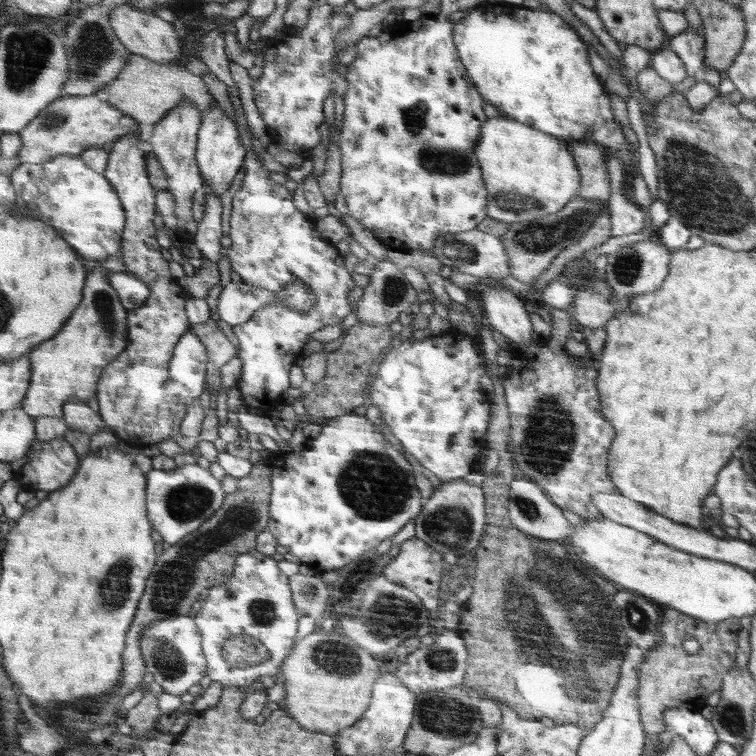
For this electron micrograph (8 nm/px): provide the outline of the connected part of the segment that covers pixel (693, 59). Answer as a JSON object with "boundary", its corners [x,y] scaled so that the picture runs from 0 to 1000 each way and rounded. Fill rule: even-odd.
{"boundary":[[[914,36],[905,40],[903,44],[890,48],[886,53],[885,63],[889,65],[907,86],[909,101],[917,101],[929,90],[933,83],[931,71],[931,42],[921,41]]]}

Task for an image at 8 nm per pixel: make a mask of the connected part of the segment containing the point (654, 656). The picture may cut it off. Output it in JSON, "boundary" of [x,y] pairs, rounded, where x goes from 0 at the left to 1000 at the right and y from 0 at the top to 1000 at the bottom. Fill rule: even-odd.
{"boundary":[[[882,803],[876,815],[874,845],[869,853],[865,853],[856,862],[854,873],[849,876],[849,894],[847,897],[847,911],[844,913],[849,959],[852,959],[856,976],[860,976],[860,983],[868,989],[873,989],[872,972],[881,967],[878,955],[881,939],[907,937],[907,939],[929,942],[929,929],[926,926],[934,926],[937,921],[944,921],[944,915],[951,915],[955,897],[974,873],[974,860],[976,860],[974,841],[979,836],[979,823],[974,816],[966,816],[960,821],[934,823],[929,821],[927,817],[914,816],[886,803]],[[911,844],[919,844],[926,851],[927,858],[921,865],[911,865],[902,856],[902,849]]]}

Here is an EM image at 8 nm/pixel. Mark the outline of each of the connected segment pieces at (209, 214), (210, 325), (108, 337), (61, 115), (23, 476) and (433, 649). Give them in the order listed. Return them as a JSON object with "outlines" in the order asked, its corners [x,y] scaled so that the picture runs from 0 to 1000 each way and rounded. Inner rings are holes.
{"outlines":[[[[272,243],[267,246],[267,250],[271,254],[272,280],[270,280],[270,288],[261,292],[261,308],[255,321],[265,331],[269,344],[288,349],[292,343],[291,332],[295,331],[291,316],[299,312],[292,299],[294,266]]],[[[278,422],[267,429],[258,429],[253,435],[257,442],[263,444],[272,466],[275,466],[272,500],[275,508],[278,508],[275,515],[278,521],[283,519],[283,515],[286,515],[286,519],[291,519],[291,487],[313,471],[312,460],[287,431],[287,426],[288,423]]],[[[124,353],[116,361],[110,386],[107,402],[86,426],[85,434],[36,468],[42,483],[42,508],[28,538],[46,556],[54,550],[82,552],[87,530],[103,528],[112,532],[127,519],[127,505],[134,500],[138,484],[156,474],[167,460],[153,458],[169,452],[167,409],[140,370],[139,353]],[[130,447],[138,458],[127,458]]],[[[128,124],[116,127],[79,127],[69,138],[56,144],[34,169],[22,176],[29,190],[22,201],[28,216],[56,217],[78,205],[106,205],[114,197],[135,194],[140,188],[153,188],[167,179],[180,179],[184,163],[164,151]]],[[[85,577],[65,583],[45,582],[33,602],[37,611],[32,612],[19,632],[29,642],[32,649],[44,649],[54,655],[70,652],[90,642],[108,608],[108,601],[103,601],[103,595],[99,595]]],[[[598,832],[577,833],[575,849],[569,854],[557,853],[553,860],[544,862],[534,876],[526,881],[524,892],[541,913],[548,918],[563,917],[563,913],[574,910],[593,910],[593,907],[606,907],[611,905],[618,885],[618,873],[620,862],[618,861],[615,847]]]]}

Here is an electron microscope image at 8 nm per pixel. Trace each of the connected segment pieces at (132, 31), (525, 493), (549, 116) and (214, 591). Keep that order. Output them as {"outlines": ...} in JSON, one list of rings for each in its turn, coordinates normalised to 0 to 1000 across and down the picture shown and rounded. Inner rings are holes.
{"outlines":[[[[159,7],[149,11],[144,17],[149,40],[172,69],[201,78],[204,82],[222,85],[229,83],[230,79],[235,79],[241,74],[235,45],[220,26],[214,26],[209,21],[190,19],[190,15],[169,7]]],[[[698,631],[681,632],[673,640],[673,680],[679,694],[696,706],[726,716],[745,717],[755,709],[758,696],[746,684],[739,669],[733,668],[721,648]]],[[[652,5],[619,12],[606,20],[601,30],[601,56],[611,82],[620,93],[620,102],[643,135],[657,142],[665,153],[672,152],[743,185],[783,187],[799,192],[802,201],[812,202],[827,224],[836,218],[841,222],[844,209],[836,209],[833,204],[833,193],[825,185],[823,167],[815,161],[799,108],[791,108],[786,101],[770,53],[754,37],[749,37],[749,29],[741,20],[735,21],[725,13],[720,16],[714,11]]],[[[337,725],[313,737],[308,762],[278,779],[257,817],[262,833],[266,833],[267,854],[276,873],[274,886],[276,897],[291,902],[295,910],[298,907],[327,910],[354,903],[365,897],[373,876],[381,864],[386,862],[396,812],[386,794],[381,762],[376,762],[368,754],[362,738],[349,735]],[[316,839],[329,839],[343,844],[353,857],[354,870],[344,878],[325,884],[312,884],[299,876],[294,865],[295,851]]]]}

